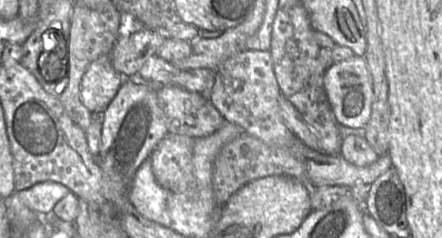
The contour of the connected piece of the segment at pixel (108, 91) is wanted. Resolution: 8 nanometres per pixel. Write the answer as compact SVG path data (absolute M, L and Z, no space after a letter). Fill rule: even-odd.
M109 54L93 61L86 70L80 86L83 105L93 115L102 115L116 96L123 77L113 68Z

